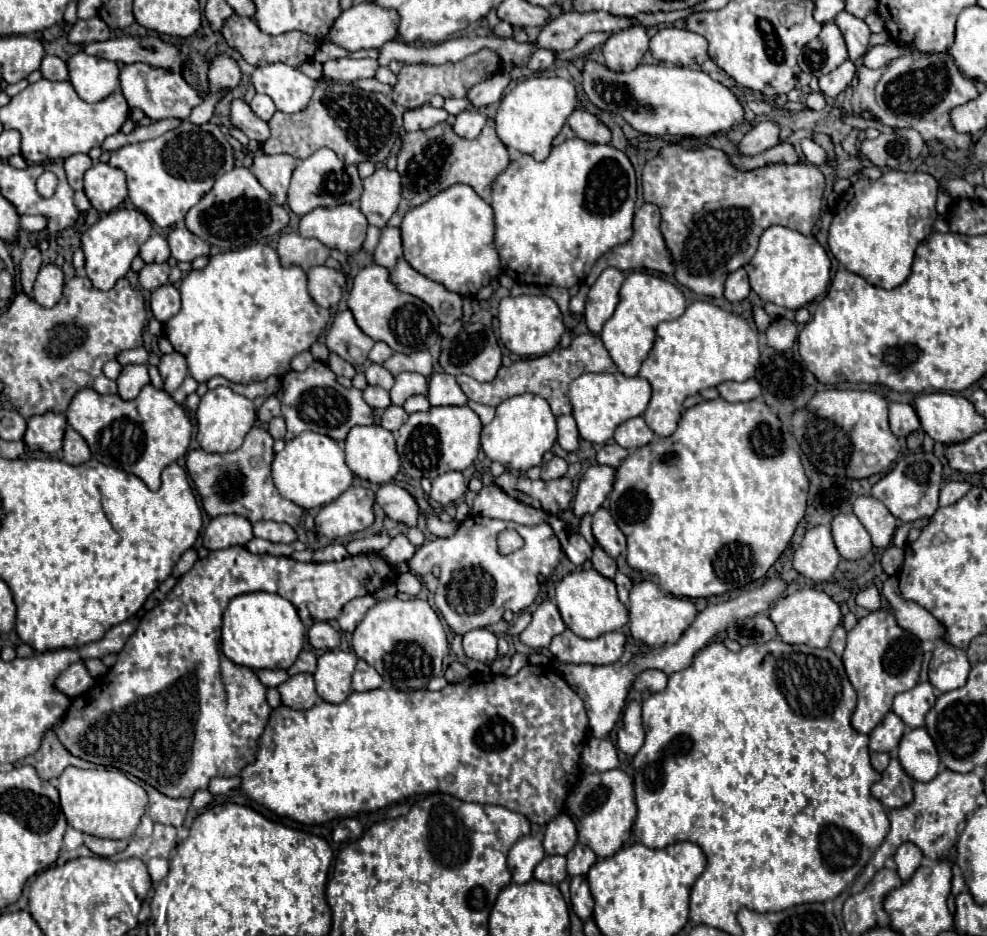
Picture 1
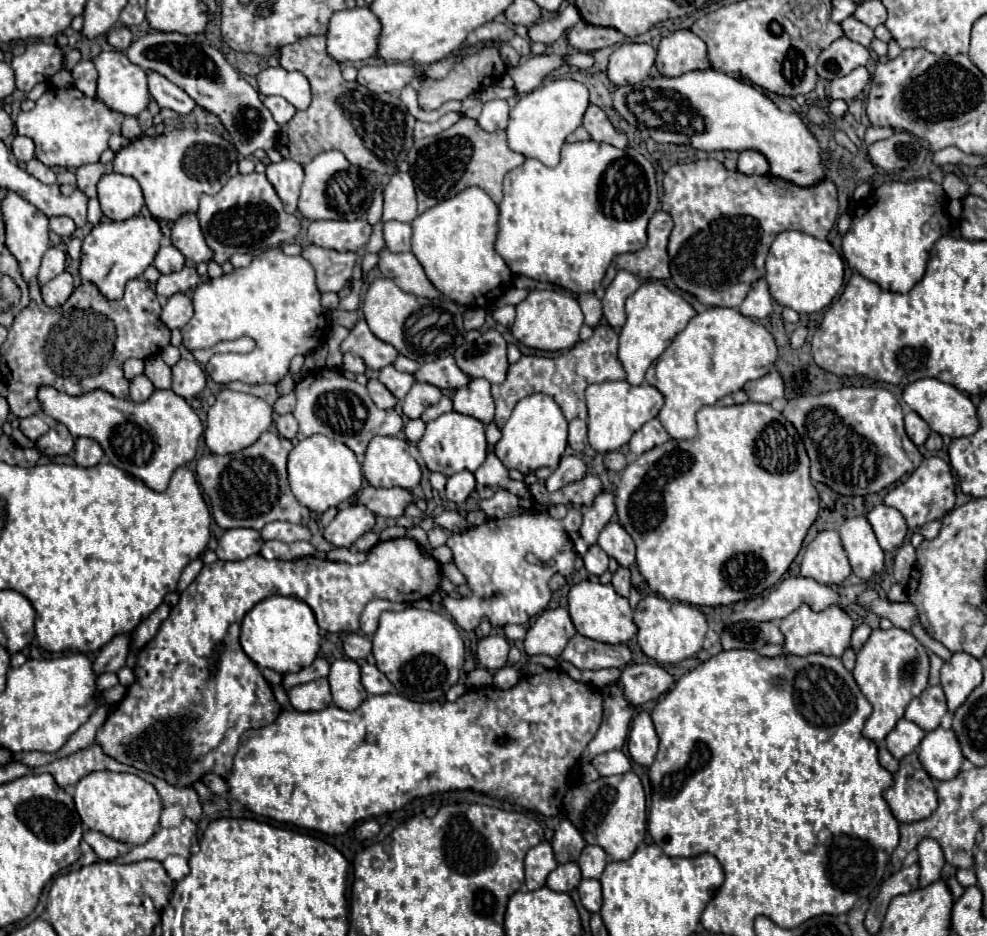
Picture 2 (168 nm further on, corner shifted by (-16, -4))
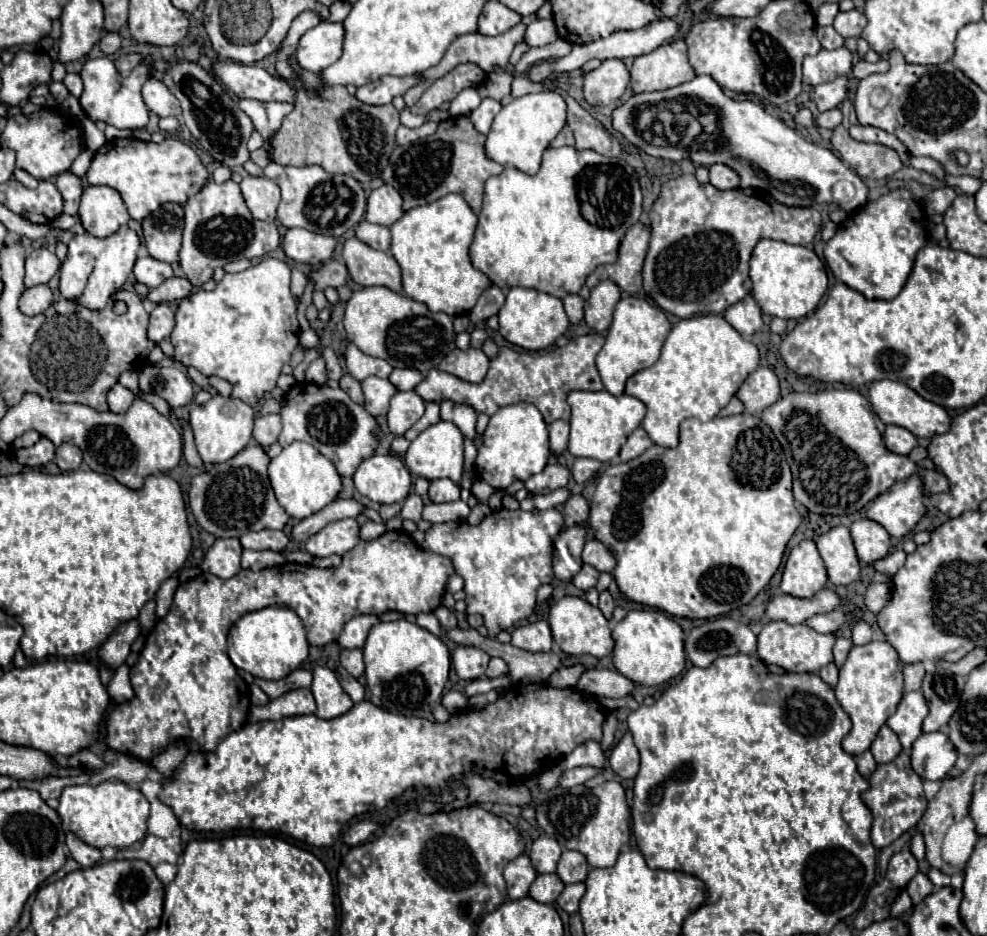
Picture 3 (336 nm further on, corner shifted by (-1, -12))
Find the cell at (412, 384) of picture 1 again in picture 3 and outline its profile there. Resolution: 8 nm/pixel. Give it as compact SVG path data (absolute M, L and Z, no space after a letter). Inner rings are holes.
M397 392L391 398L387 424L395 436L403 436L425 412L425 402L415 392Z

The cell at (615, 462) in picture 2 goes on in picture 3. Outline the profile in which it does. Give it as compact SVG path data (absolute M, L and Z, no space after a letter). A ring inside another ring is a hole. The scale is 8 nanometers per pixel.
M577 458L575 464L573 464L573 468L571 468L571 474L573 474L575 482L587 482L599 470L601 470L601 462L597 462L593 458Z

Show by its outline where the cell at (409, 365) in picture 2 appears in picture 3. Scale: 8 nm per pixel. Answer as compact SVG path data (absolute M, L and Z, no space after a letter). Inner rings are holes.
M397 368L391 372L389 380L397 390L415 390L415 386L421 384L423 374L419 370L411 370L411 368L405 368L405 370Z

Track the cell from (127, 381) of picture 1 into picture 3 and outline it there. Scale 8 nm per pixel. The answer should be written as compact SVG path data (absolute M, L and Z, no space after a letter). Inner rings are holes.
M115 384L109 394L107 394L107 404L109 404L109 410L115 412L115 414L123 414L125 410L129 410L129 406L133 404L135 400L135 394L131 390L127 390L125 386L121 384Z

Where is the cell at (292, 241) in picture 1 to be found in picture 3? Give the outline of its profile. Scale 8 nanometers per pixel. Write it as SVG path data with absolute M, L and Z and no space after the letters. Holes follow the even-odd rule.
M331 260L331 262L323 264L319 272L311 274L311 278L315 280L315 288L317 288L317 290L325 290L327 286L341 288L343 284L347 284L349 272L347 272L347 266L345 266L343 262Z

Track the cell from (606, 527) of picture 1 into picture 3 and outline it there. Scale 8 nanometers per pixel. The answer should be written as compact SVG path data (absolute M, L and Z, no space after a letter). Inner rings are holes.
M587 540L581 558L585 564L591 564L599 572L611 572L615 568L613 554L599 540Z

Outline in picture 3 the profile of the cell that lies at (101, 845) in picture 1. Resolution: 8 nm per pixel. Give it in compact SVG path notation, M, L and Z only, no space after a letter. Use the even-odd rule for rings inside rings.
M67 832L67 840L65 840L71 856L75 862L79 862L81 866L93 866L97 864L97 860L101 858L101 852L89 844L85 844L83 840L79 840L73 832Z

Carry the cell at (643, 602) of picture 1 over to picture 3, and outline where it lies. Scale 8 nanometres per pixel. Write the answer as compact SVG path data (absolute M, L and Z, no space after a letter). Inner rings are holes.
M631 610L613 628L613 666L619 674L637 686L659 686L685 670L683 630L679 624L659 610Z

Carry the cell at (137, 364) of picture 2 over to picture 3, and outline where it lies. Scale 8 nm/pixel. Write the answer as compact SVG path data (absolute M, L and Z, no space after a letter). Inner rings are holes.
M123 372L119 378L119 384L129 388L133 394L139 394L139 386L137 386L137 372Z

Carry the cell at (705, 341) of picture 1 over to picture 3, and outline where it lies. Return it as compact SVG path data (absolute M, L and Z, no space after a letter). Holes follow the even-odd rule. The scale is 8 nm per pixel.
M721 314L691 316L671 328L659 360L633 374L625 384L625 394L639 398L647 406L643 430L649 438L659 446L675 448L679 424L685 418L713 420L757 366L759 350L755 344L727 324Z

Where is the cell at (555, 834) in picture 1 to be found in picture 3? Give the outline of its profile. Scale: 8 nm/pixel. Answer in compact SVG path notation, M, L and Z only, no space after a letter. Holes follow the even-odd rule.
M541 836L531 844L529 850L529 858L537 870L537 874L547 874L547 872L555 872L557 862L561 858L561 846L557 844L555 838L549 836Z

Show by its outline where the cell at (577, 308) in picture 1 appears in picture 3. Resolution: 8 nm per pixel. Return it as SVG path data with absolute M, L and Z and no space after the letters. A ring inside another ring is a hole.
M569 294L569 296L563 298L563 304L565 304L565 312L567 312L571 324L579 324L583 320L583 304L585 304L585 300L579 294Z

